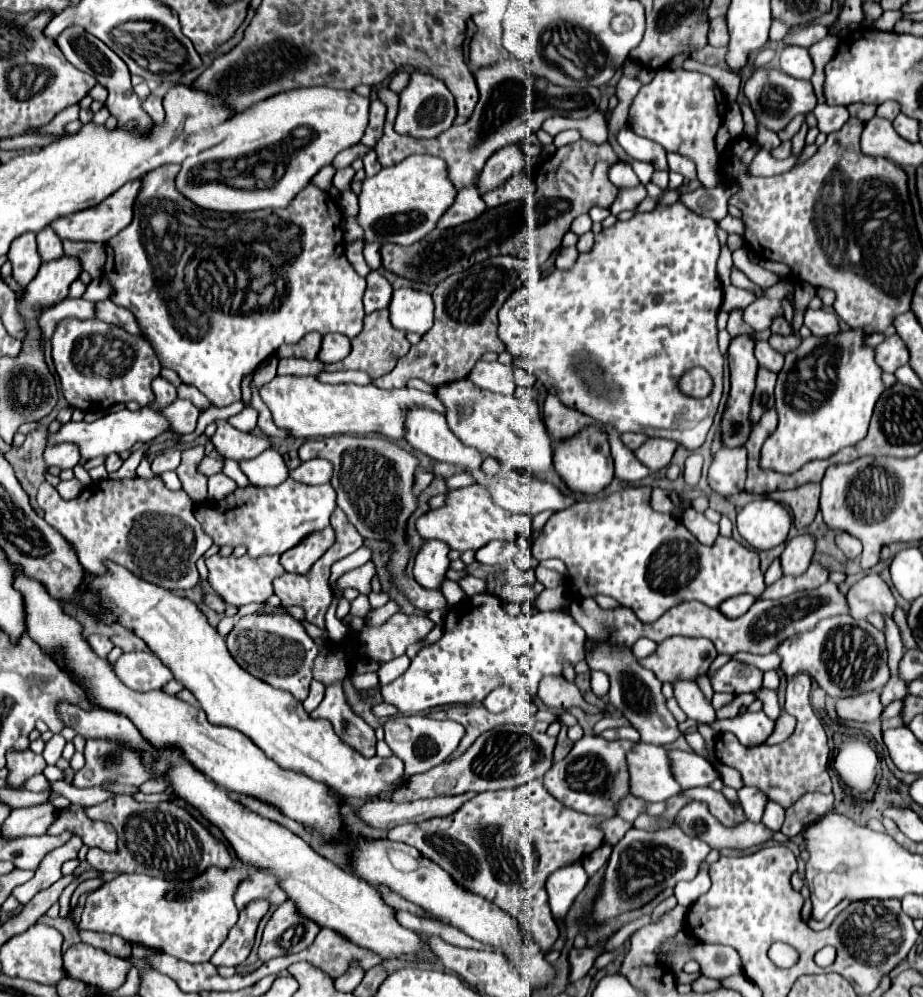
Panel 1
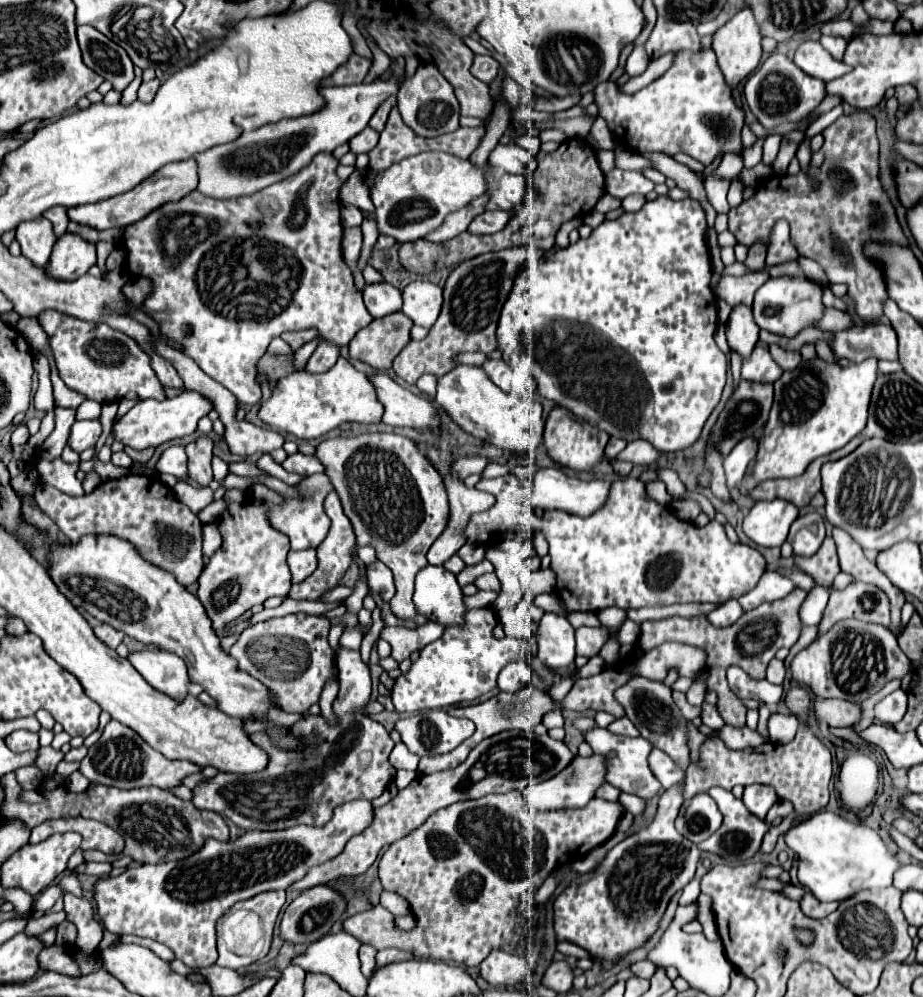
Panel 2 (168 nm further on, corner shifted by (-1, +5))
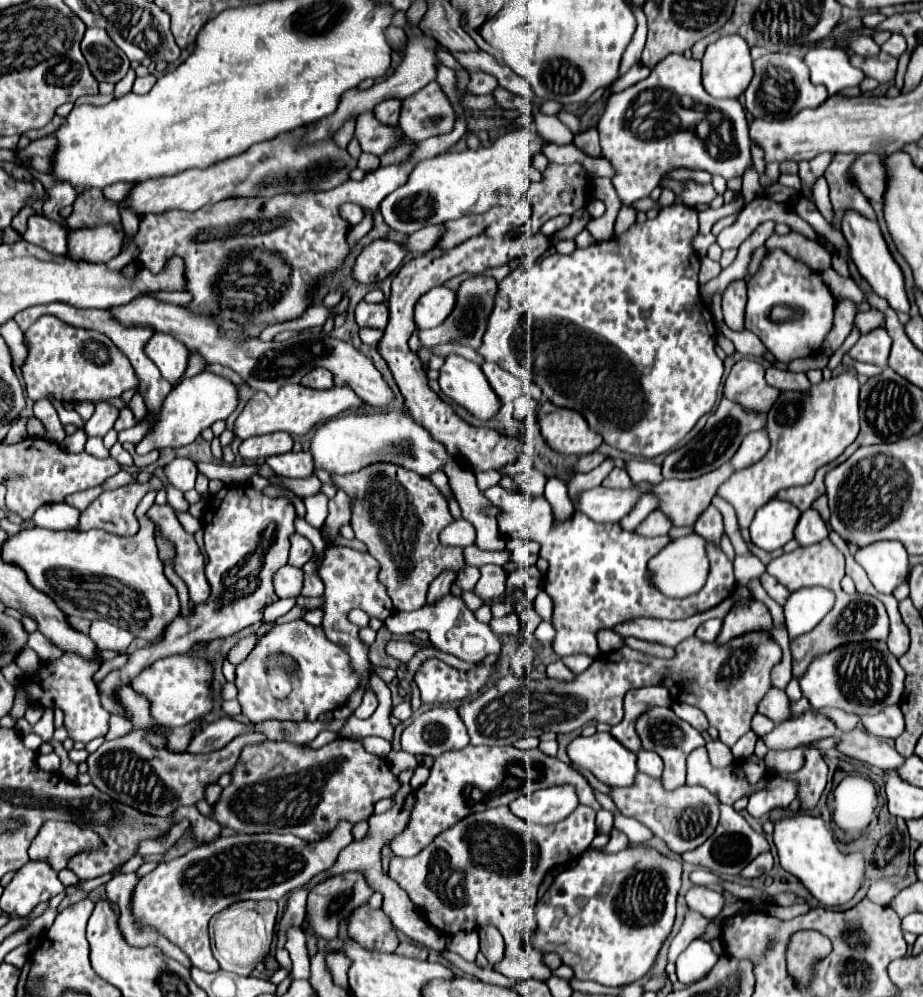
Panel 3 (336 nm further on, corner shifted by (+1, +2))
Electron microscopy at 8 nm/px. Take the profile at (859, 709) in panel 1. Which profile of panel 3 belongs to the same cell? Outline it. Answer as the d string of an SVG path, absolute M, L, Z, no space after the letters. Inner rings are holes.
M811 709L799 717L775 725L775 729L767 733L763 741L769 749L793 749L831 735L837 735L837 725L829 717Z

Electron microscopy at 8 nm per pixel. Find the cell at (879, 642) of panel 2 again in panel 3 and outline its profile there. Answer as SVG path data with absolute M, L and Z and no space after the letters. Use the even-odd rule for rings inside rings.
M859 641L835 647L831 653L819 653L799 679L799 687L813 709L835 707L863 717L881 711L885 705L897 703L903 693L903 681L905 673L885 641Z

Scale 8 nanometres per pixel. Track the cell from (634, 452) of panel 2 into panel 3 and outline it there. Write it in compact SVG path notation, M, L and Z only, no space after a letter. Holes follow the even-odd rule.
M605 459L599 467L595 467L589 473L577 473L571 481L569 481L569 497L573 499L579 491L583 489L593 489L597 485L601 485L601 481L611 473L613 469L613 459Z

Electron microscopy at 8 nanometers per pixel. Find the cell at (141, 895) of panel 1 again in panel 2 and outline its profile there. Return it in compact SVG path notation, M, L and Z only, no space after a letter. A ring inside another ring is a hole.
M351 800L333 810L333 818L321 828L293 826L287 830L247 830L237 840L215 840L207 838L203 848L185 860L161 862L161 864L133 864L125 874L117 878L103 878L95 884L95 904L105 928L113 934L135 934L151 938L169 946L179 960L187 966L211 966L217 960L215 946L215 922L239 900L253 898L267 890L287 890L291 884L301 880L311 868L339 856L351 836L361 834L373 820L373 806L365 800Z

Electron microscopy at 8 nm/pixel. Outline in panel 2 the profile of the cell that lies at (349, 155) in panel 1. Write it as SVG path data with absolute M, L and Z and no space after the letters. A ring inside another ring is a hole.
M367 126L363 132L359 132L359 134L349 142L349 146L351 146L351 152L361 154L361 152L373 150L373 148L377 146L377 142L379 142L379 132L375 132L371 126Z

